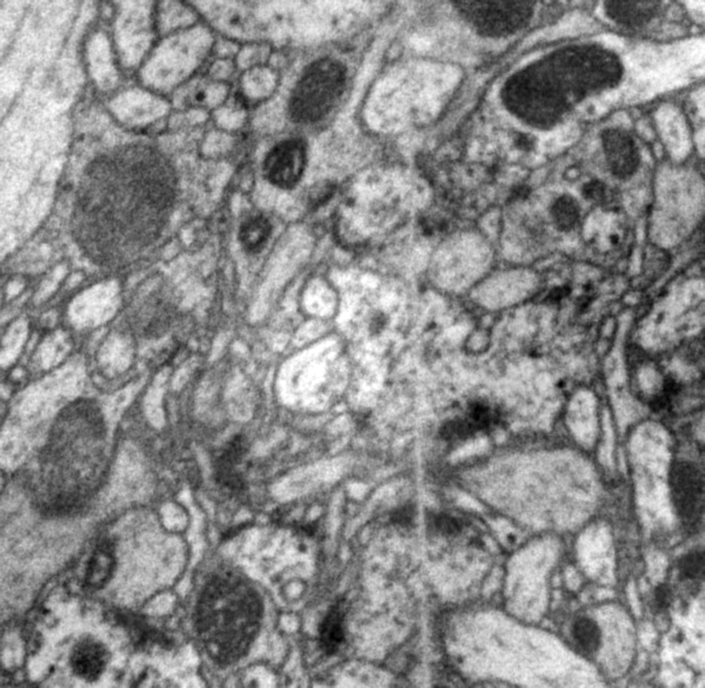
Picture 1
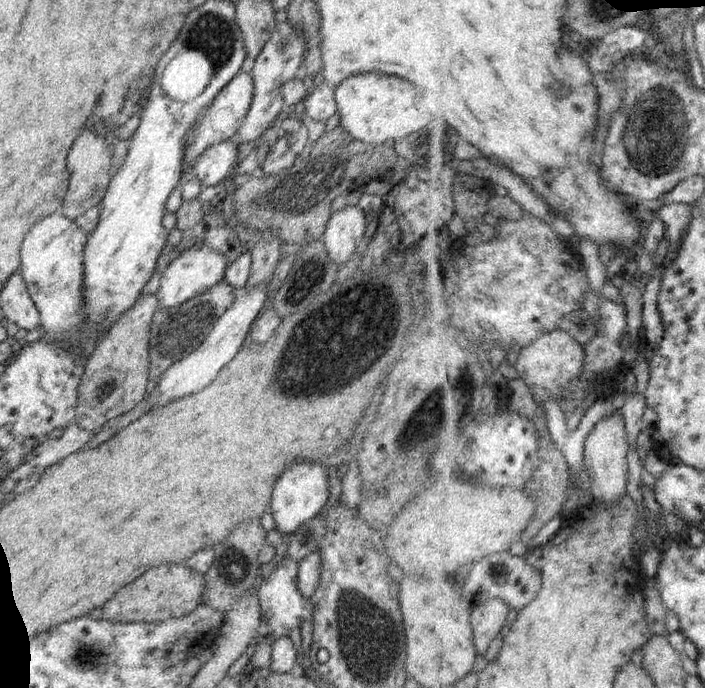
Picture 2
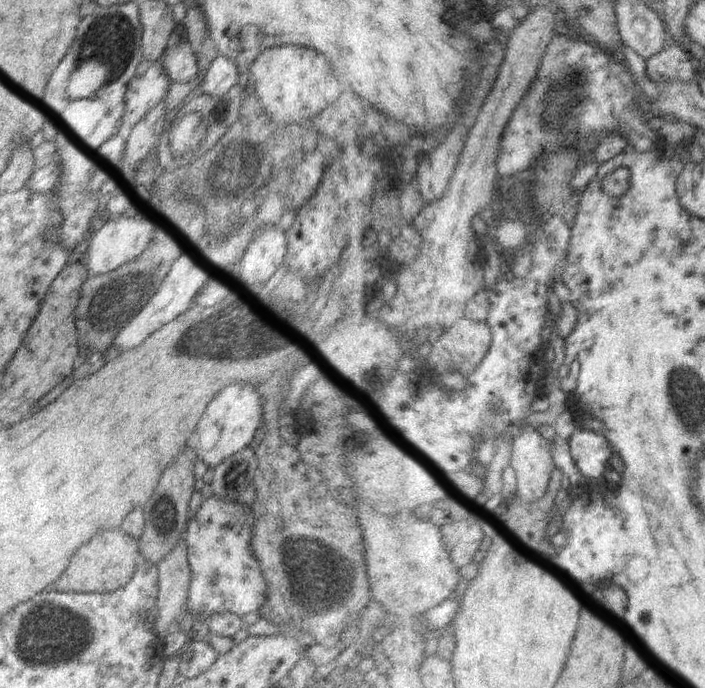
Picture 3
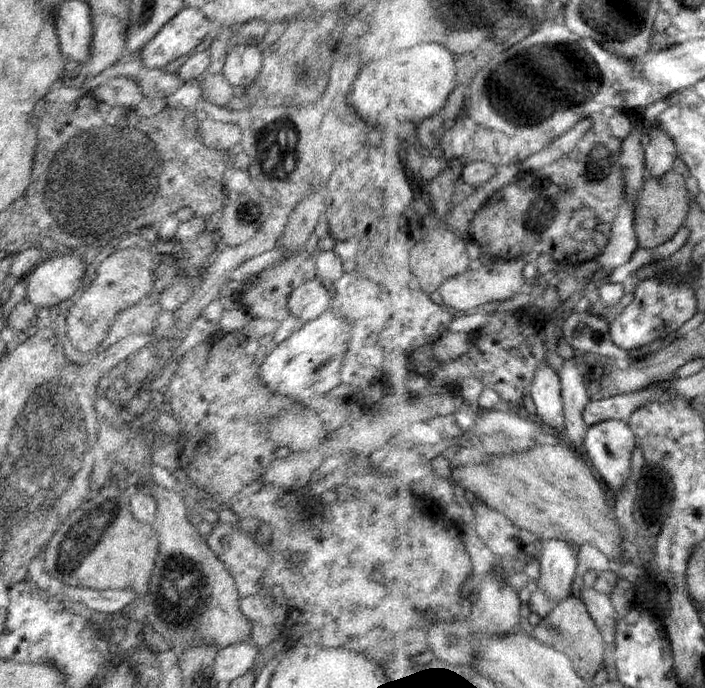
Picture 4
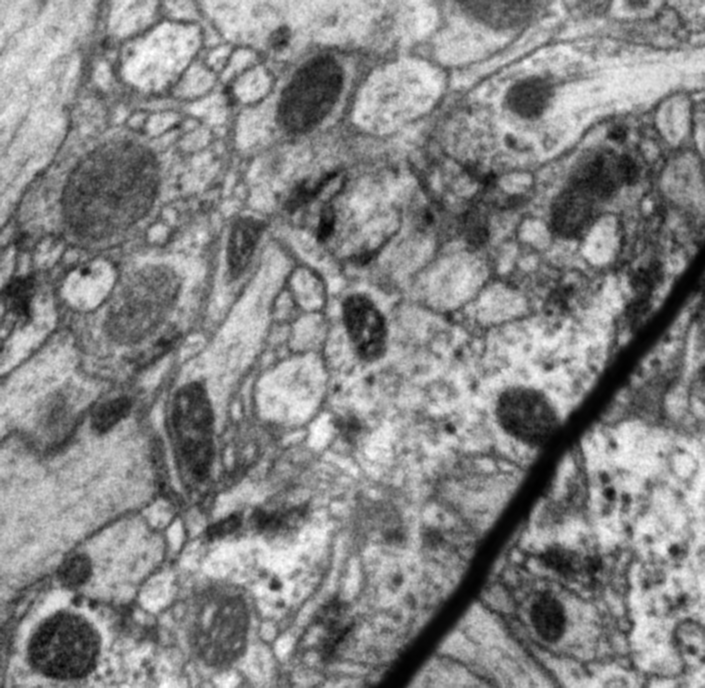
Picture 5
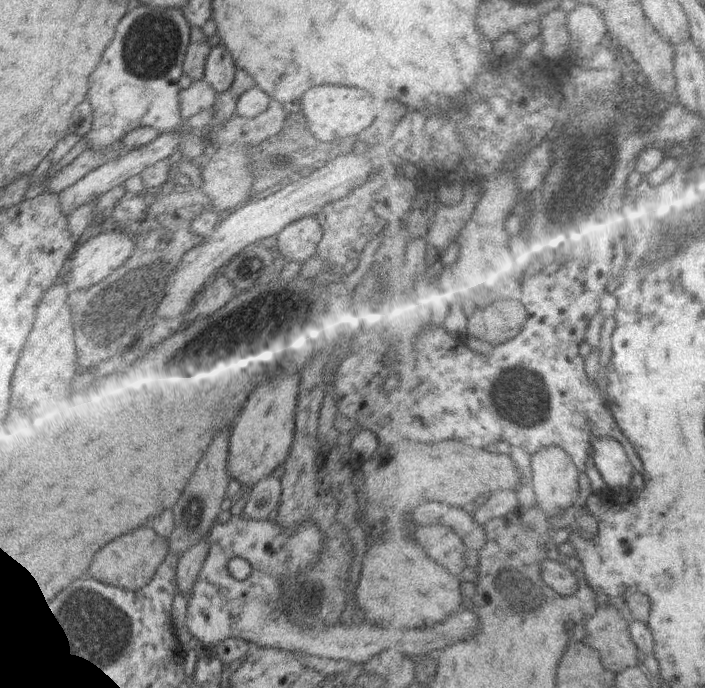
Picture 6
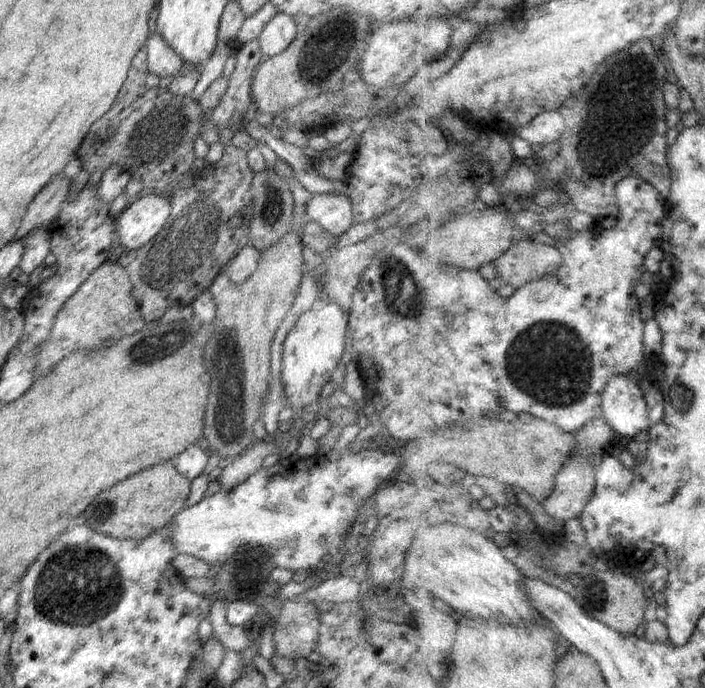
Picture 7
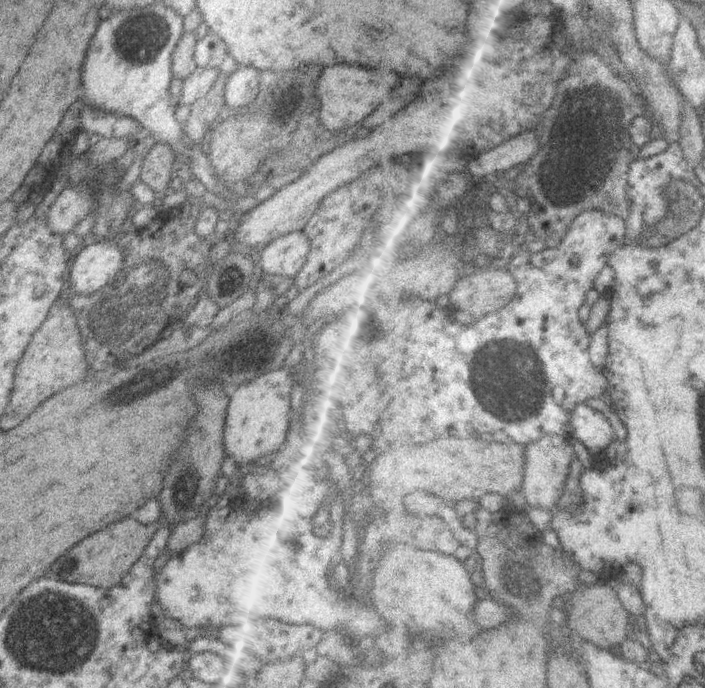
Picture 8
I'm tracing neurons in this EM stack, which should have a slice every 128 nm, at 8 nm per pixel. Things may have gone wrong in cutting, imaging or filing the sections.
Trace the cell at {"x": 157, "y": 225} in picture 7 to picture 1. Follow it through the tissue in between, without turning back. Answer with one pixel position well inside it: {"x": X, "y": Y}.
{"x": 95, "y": 307}

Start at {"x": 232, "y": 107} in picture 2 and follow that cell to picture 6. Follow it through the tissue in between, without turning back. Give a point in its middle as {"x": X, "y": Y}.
{"x": 199, "y": 96}

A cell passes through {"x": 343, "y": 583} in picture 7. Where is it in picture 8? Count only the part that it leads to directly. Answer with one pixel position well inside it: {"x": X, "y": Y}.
{"x": 273, "y": 642}

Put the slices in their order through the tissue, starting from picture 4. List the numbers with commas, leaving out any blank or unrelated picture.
4, 1, 5, 7, 8, 6, 3, 2

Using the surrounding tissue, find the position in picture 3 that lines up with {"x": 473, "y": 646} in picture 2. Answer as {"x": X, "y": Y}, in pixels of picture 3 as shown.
{"x": 448, "y": 574}

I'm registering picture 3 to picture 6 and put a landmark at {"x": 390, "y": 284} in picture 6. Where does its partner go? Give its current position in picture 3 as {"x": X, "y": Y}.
{"x": 350, "y": 302}

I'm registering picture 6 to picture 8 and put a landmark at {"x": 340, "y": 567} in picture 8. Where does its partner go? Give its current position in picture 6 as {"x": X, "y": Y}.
{"x": 333, "y": 586}

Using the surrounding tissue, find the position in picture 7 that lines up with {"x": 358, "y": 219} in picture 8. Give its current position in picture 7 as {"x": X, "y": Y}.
{"x": 399, "y": 178}

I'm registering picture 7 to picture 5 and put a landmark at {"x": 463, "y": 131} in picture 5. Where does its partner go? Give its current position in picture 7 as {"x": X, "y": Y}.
{"x": 482, "y": 80}

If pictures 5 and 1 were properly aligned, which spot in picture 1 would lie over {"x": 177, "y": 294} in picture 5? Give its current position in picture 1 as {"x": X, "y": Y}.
{"x": 191, "y": 302}

